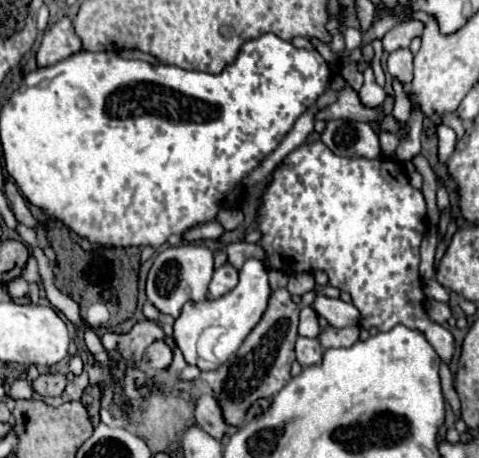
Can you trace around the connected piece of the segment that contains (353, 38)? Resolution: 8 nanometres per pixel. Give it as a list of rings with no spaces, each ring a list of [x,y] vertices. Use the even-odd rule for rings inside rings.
[[[349,27],[345,31],[345,45],[347,45],[349,51],[353,51],[355,47],[359,47],[361,45],[361,31],[355,29],[355,27]]]

